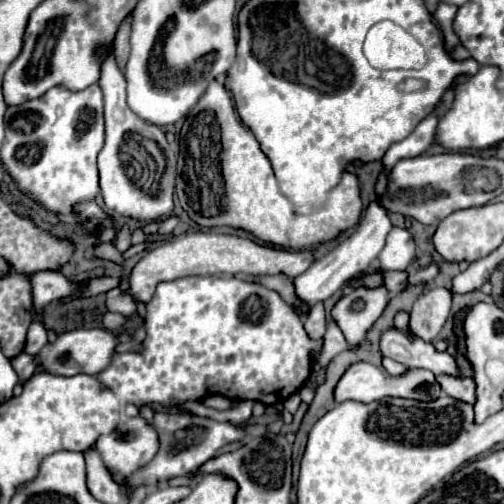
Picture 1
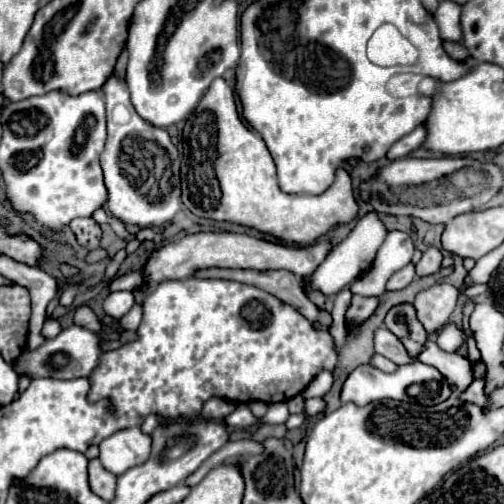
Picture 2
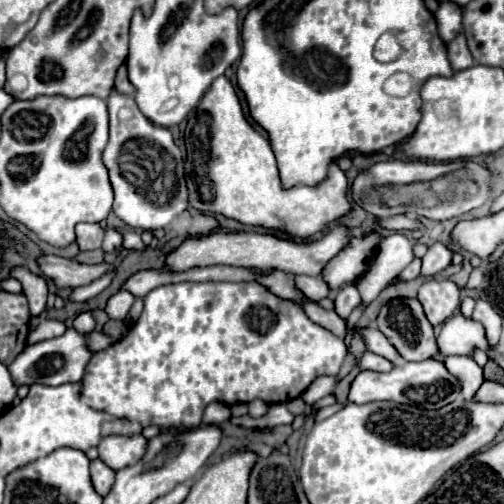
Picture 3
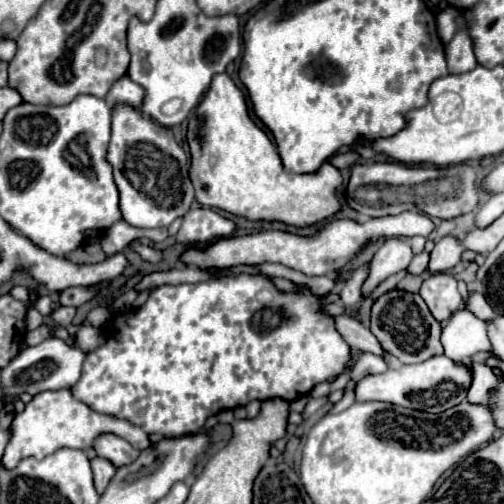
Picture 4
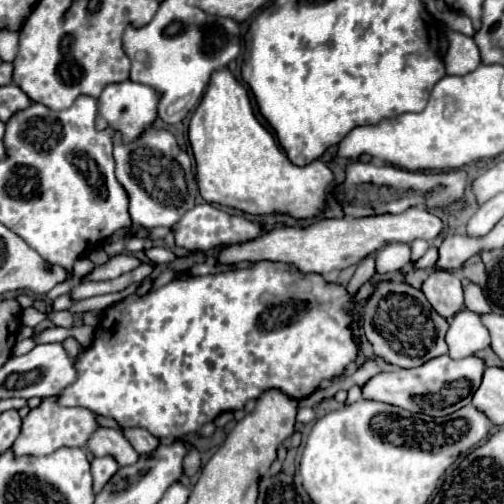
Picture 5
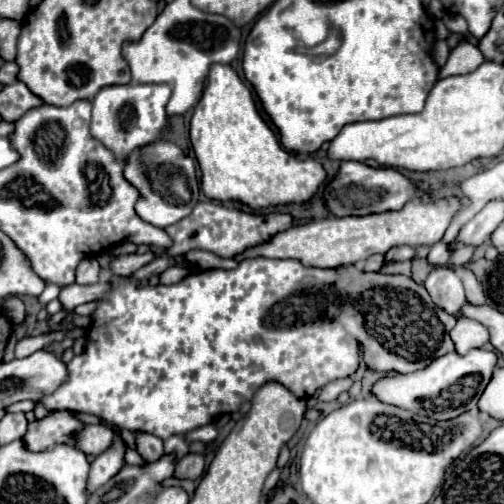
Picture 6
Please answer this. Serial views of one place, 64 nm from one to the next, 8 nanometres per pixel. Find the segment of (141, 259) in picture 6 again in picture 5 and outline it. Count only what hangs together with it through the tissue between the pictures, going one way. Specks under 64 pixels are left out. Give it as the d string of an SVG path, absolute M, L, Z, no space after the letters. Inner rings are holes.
M118 254L112 256L104 266L96 266L94 272L88 274L88 280L110 280L110 278L118 278L134 268L138 268L142 262L132 256L132 254Z

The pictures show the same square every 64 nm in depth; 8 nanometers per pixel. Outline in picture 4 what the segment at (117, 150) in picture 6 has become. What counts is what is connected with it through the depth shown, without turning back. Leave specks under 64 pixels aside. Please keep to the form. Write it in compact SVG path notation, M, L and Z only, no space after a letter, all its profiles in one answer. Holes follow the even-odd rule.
M124 76L124 78L120 78L118 82L112 84L112 88L108 90L104 100L106 100L106 104L110 108L114 108L118 104L128 104L134 110L140 110L144 98L146 98L144 88L140 84L136 84L136 82L132 82L128 76Z

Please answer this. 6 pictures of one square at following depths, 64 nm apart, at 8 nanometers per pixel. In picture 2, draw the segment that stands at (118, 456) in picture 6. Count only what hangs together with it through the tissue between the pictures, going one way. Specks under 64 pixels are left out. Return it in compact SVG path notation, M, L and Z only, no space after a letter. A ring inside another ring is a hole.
M98 458L90 460L88 464L88 474L90 474L90 488L94 494L98 494L102 500L112 500L114 488L116 488L116 476L108 472Z

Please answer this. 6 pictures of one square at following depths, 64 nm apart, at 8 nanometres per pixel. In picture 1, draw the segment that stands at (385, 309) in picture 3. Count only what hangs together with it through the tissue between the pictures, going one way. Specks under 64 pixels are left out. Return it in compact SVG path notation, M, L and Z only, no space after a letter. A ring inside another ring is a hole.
M404 310L396 312L396 316L394 316L394 328L400 330L400 332L404 332L408 338L416 338L416 336L412 334L412 330L410 330L410 314L404 312Z

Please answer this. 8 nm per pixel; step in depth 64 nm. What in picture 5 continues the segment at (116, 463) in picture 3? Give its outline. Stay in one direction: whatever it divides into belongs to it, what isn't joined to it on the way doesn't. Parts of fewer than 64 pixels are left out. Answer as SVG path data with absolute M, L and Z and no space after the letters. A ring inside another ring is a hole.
M96 428L86 442L86 448L94 456L106 456L106 454L114 456L120 466L134 464L140 458L138 452L132 448L132 444L124 438L124 434L114 428Z

